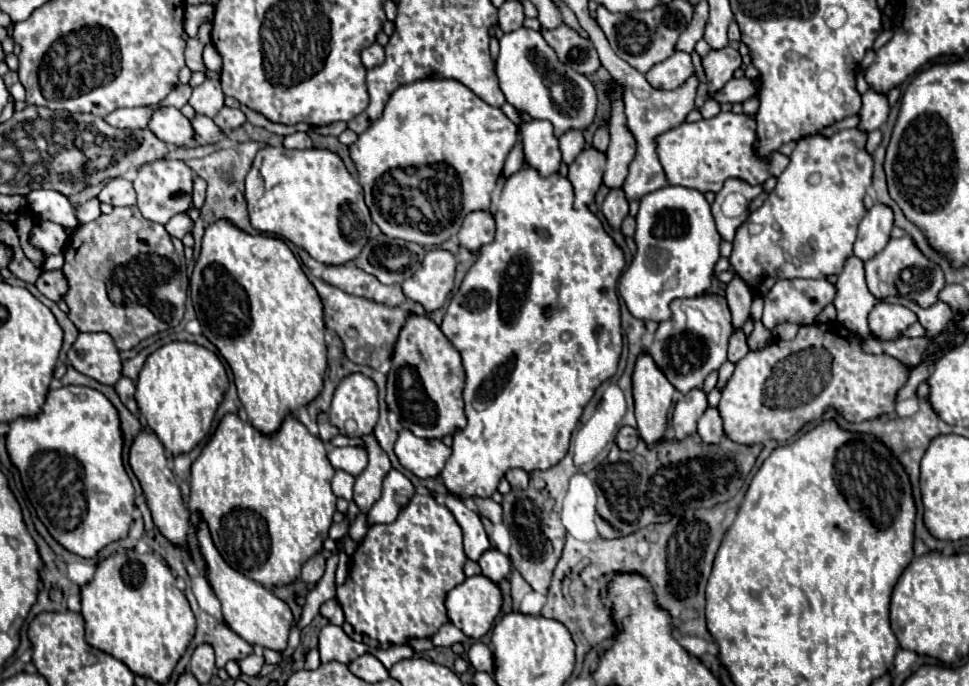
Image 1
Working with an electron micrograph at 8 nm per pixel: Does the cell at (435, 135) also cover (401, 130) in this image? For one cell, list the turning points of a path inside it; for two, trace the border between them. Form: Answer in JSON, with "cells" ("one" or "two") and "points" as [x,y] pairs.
{"cells":"one","points":[[417,125]]}

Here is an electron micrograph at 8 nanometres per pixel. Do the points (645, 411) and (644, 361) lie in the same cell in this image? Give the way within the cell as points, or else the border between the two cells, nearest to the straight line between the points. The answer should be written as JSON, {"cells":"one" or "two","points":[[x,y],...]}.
{"cells":"one","points":[[639,372]]}

